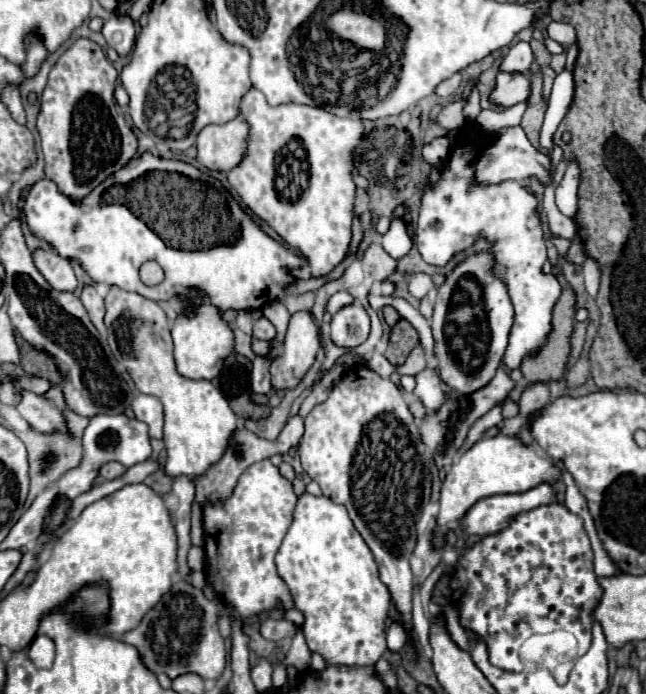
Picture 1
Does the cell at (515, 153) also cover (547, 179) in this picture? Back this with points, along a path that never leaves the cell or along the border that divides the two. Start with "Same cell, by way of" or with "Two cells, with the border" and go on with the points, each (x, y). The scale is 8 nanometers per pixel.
Same cell, by way of (532, 162)

